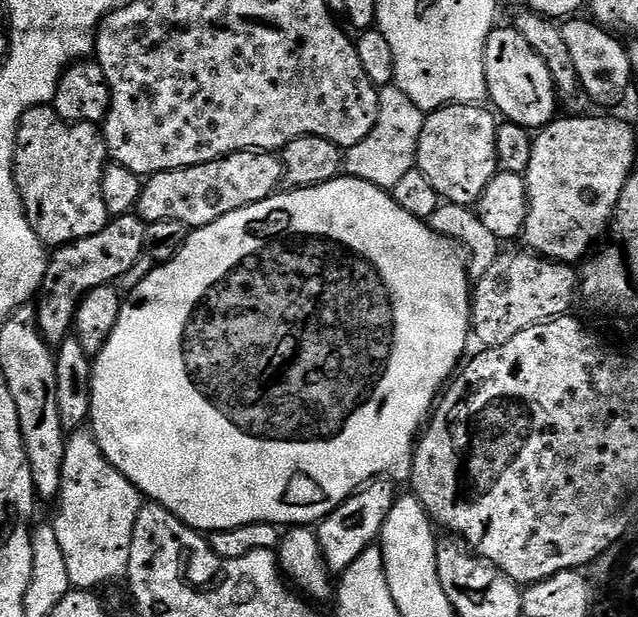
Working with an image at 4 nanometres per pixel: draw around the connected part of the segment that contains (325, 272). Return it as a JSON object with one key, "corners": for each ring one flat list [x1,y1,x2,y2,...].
{"corners":[[339,177,339,178,337,178,337,179,329,179,329,181,327,181,327,182,326,182,326,183,321,183,321,184,320,184,320,185,316,185,316,186,315,186,315,187,300,187,300,188,297,188,297,189,286,189,286,190,283,190,283,191,282,191,282,192,281,192,281,193,275,193,275,194,273,194,273,195,271,195,271,196,270,196,270,198,268,198,268,199,265,199,265,200,264,200,264,201,260,201,260,202,259,202,259,203,257,203,257,204,256,204,256,205,248,205,248,206,247,206,247,207,245,207,245,208,244,208,244,209,236,209,236,210,235,210,235,211,233,211,233,212,232,212,232,213,228,213,228,214,227,214,227,215,225,215,225,216,224,216,224,217,220,217,220,218,219,218,219,219,217,219,217,220,216,220,216,221,212,221,212,222,211,222,211,223,209,223,209,224,208,224,208,225,204,225,204,226,203,226,203,227,200,227,200,228,197,228,197,229,194,229,194,230,191,230,191,233,190,233,190,236,189,236,189,237,187,237,187,238,186,238,186,244,184,244,184,245,183,245,183,247,182,247,182,248,181,248,181,249,180,249,180,253,176,253,176,257,172,257,172,258,171,258,171,259,169,259,169,261,167,261,167,263,163,263,163,264,161,264,161,265,158,265,158,266,155,266,155,269,154,269,154,271,152,271,152,272,150,272,150,273,148,273,148,275,147,275,147,276,146,276,146,278,144,278,144,281,141,281,141,283,140,283,140,285,136,285,136,287,135,287,135,288,134,288,134,290,133,290,133,291,131,291,131,292,129,292,129,294,127,294,127,295,126,295,126,296,125,296,125,299,124,299,124,302,123,302,123,305,122,305,122,308,121,308,121,309,120,309,120,317,119,317,119,318,118,318,118,320,117,320,117,321,116,321,116,329,112,329,112,337,108,337,108,341,107,341,107,342,106,342,106,344,105,344,105,345,104,345,104,349,103,349,103,350,102,350,102,352,101,352,101,353,100,353,100,354,98,354,98,356,97,356,97,357,96,357,96,358,95,358,95,359,94,359,94,376,93,376,93,377,92,377,92,409,91,409,91,410,90,410,90,417,89,417,89,420,88,420,88,423,89,423,89,426,90,426,90,427,91,427,91,428,92,428,92,434,93,434,93,437,94,437,94,439,95,439,95,441,97,441,97,442,98,442,98,445,99,445,99,447,100,447,100,449,101,449,101,450,102,450,102,451,103,451,103,455,104,455,104,457,105,457,105,458,106,458,106,459,107,459,107,461,109,461,109,462,110,462,110,463,111,463,111,464,112,464,112,466,114,466,114,467,115,467,115,469,116,469,116,470,118,470,118,471,119,471,119,473,120,473,120,474,123,474,123,475,124,475,124,477,126,477,126,478,127,478,127,479,128,479,128,481,130,481,130,482,131,482,131,483,132,483,132,485,134,485,134,486,136,486,136,487,138,487,138,489,139,489,139,491,141,491,141,492,142,492,142,494,143,494,143,496,145,496,145,498,146,498,146,499,147,499,147,500,149,500,149,502,151,502,151,503,159,503,159,505,161,505,161,506,162,506,162,507,163,507,163,508,164,508,164,509,168,509,168,510,169,510,169,511,170,511,170,512,171,512,171,513,172,513,172,514,174,514,174,515,175,515,175,517,176,517,176,518,178,518,178,519,179,519,179,520,180,520,180,521,184,521,184,522,185,522,185,523,187,523,187,524,188,524,188,525,189,525,189,526,190,526,190,527,193,527,193,528,194,528,194,530,195,530,195,531,197,531,197,532,199,532,199,533,213,533,213,532,216,532,216,531,227,531,227,530,228,530,228,529,236,529,236,528,237,528,237,527,239,527,239,526,240,526,240,525,248,525,248,524,249,524,249,523,272,523,272,524,275,524,275,525,283,525,283,524,282,524,282,523,286,523,286,524,285,524,285,525,314,525,314,524,317,524,317,523,318,523,318,522,319,522,319,521,321,521,321,520,323,520,323,519,325,519,325,517,326,517,326,515,327,515,327,514,328,514,328,513,332,513,332,512,333,512,333,511,335,511,335,509,337,509,337,507,338,507,338,506,340,506,340,505,341,505,341,504,342,504,342,503,343,503,343,502,344,502,344,501,345,501,345,500,346,500,346,499,347,499,347,497,348,497,348,496,350,496,350,495,353,495,353,494,354,494,354,492,355,492,355,491,357,491,357,490,359,490,359,489,361,489,361,488,363,488,363,487,365,487,365,486,366,486,366,484,367,484,367,483,369,483,369,482,370,482,370,480,372,480,372,479,376,479,376,478,379,478,379,477,386,477,386,476,389,476,389,472,388,472,388,470,387,470,387,469,386,469,386,467,394,467,394,462,395,462,395,461,397,461,397,459,398,459,398,458,401,458,401,457,402,457,402,454,403,454,403,453,404,453,404,452,406,452,406,451,407,451,407,450,408,450,408,449,410,449,410,450,412,450,412,451,413,451,413,450,414,450,414,448,415,448,415,446,416,446,416,440,417,440,417,439,418,439,418,438,419,438,419,435,420,435,420,432,421,432,421,431,422,431,422,430,423,430,423,427,424,427,424,424,425,424,425,423,426,423,426,422,427,422,427,420,429,420,429,419,430,419,430,418,431,418,431,415,432,415,432,408,433,408,433,407,434,407,434,406,435,406,435,403,436,403,436,400,437,400,437,399,438,399,438,398,439,398,439,395,440,395,440,392,441,392,441,391,442,391,442,390,443,390,443,388,445,388,445,387,446,387,446,386,447,386,447,384,449,384,449,383,450,383,450,382,451,382,451,379,452,379,452,376,453,376,453,375,454,375,454,374,455,374,455,372,457,372,457,371,458,371,458,370,459,370,459,367,460,367,460,364,461,364,461,363,462,363,462,362,463,362,463,359,462,359,462,354,464,354,464,353,465,353,465,351,466,351,466,342,468,342,468,341,469,341,469,342,471,342,471,339,472,339,472,328,471,328,471,326,470,326,470,305,471,305,471,302,472,302,472,275,471,275,471,272,470,272,470,271,469,271,469,270,468,270,468,263,467,263,467,260,466,260,466,259,465,259,465,258,464,258,464,259,463,259,463,260,462,260,462,255,463,255,463,252,462,252,462,251,461,251,461,250,459,250,459,251,460,251,460,252,458,252,458,251,457,251,457,249,456,249,456,248,454,248,454,247,457,247,457,246,455,246,455,244,454,244,454,243,453,243,453,242,451,242,451,240,448,240,448,239,446,239,446,238,444,238,444,237,443,237,443,236,442,236,442,235,438,235,438,234,437,234,437,233,436,233,436,232,434,232,434,231,433,231,433,230,432,230,432,228,431,228,431,227,430,227,430,225,429,225,429,222,426,222,426,221,423,221,423,220,420,220,420,219,417,219,417,218,416,218,416,217,412,217,412,213,407,213,407,211,405,211,405,210,404,210,404,209,400,209,400,205,396,205,396,201,395,201,395,200,394,200,394,196,393,196,393,194,391,194,391,192,390,192,390,191,389,191,389,190,386,190,386,189,384,189,384,188,380,188,380,187,377,187,377,186,376,186,376,185,374,185,374,184,370,184,370,183,369,183,369,182,368,182,368,181,366,181,366,180,360,180,360,179,355,179,355,178,351,178,351,177]]}

